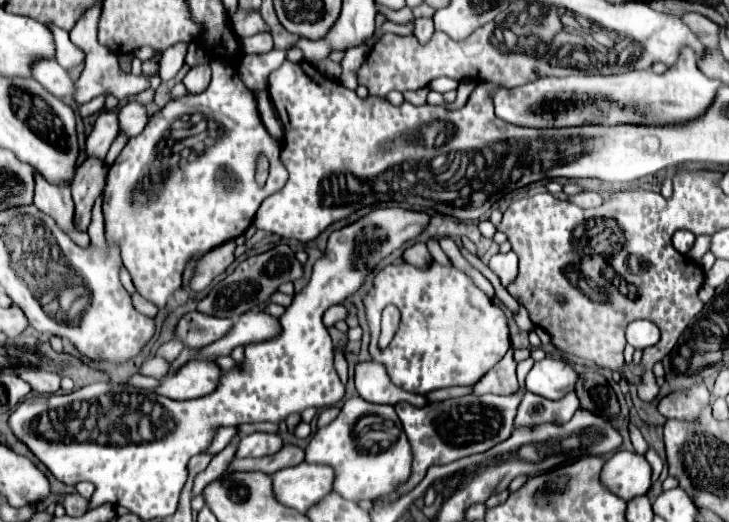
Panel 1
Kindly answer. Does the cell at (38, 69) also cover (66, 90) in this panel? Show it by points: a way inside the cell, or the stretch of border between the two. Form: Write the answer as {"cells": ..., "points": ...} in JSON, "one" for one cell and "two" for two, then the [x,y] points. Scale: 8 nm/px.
{"cells":"one","points":[[64,81]]}

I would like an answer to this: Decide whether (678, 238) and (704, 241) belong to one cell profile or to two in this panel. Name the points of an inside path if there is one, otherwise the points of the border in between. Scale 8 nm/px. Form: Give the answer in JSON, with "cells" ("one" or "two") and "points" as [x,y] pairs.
{"cells":"two","points":[[686,255],[694,246],[695,239],[697,237]]}

